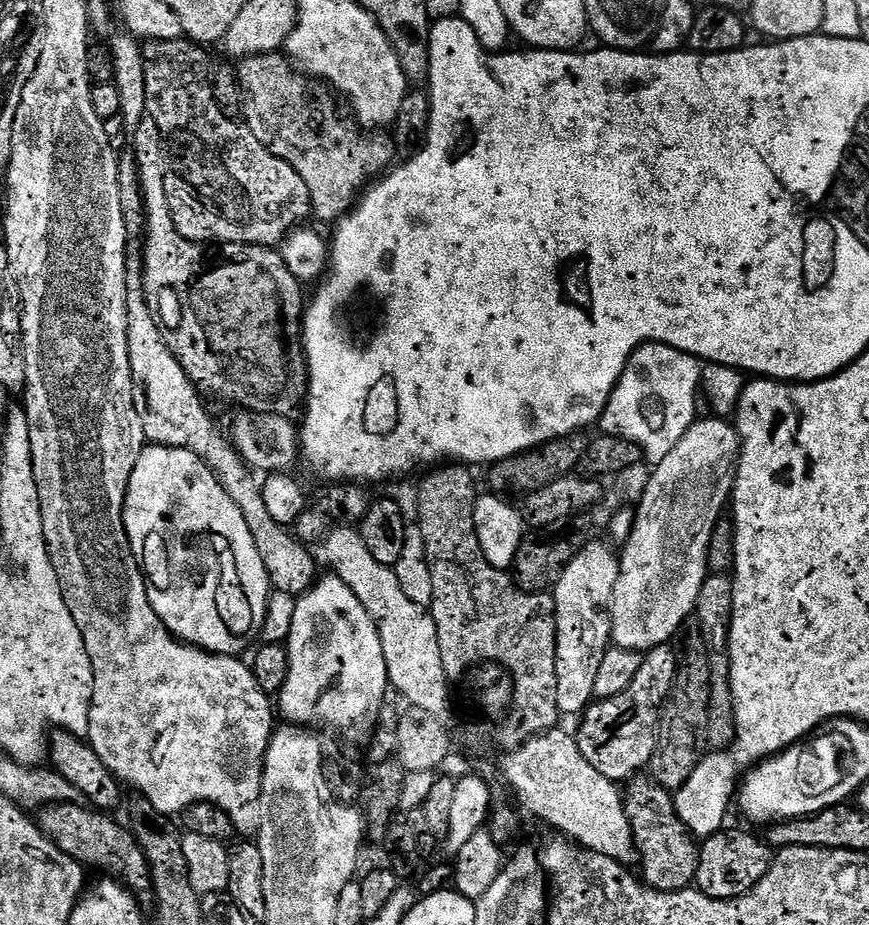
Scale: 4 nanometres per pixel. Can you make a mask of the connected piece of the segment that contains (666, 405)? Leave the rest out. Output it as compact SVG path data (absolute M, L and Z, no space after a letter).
M643 344L626 362L626 370L622 370L622 378L614 386L610 398L606 402L606 410L601 414L598 428L605 436L626 438L637 444L644 452L644 460L655 466L682 442L682 434L690 430L690 426L698 419L696 413L696 394L701 391L701 361L696 357L674 350L668 344Z

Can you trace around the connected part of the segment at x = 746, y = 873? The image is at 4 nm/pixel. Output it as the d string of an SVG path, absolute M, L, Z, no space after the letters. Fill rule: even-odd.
M728 831L715 832L699 845L700 857L694 881L699 892L719 900L733 900L758 886L758 882L762 882L770 870L774 855L773 849L761 837L759 840L748 832Z

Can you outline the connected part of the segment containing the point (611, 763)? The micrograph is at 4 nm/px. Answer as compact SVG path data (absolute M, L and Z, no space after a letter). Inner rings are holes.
M666 643L649 648L644 653L642 670L638 670L634 682L630 682L622 694L609 700L596 700L582 713L576 741L586 762L590 762L598 774L606 774L606 778L617 782L628 782L639 773L636 772L639 768L647 769L651 765L652 755L656 753L660 713L673 695L672 684L676 680L678 652L672 647Z

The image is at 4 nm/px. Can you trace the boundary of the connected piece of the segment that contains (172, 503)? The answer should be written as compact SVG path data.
M148 444L138 458L138 466L134 466L134 474L130 474L130 486L124 503L124 525L130 538L130 546L144 570L144 579L148 581L148 597L150 606L154 606L154 614L162 618L162 622L172 631L172 635L195 648L205 648L208 652L217 652L220 656L239 657L248 647L253 647L252 639L260 632L264 619L268 616L268 592L270 585L266 566L262 566L262 557L258 555L258 546L254 546L254 538L246 526L246 518L242 518L242 510L234 506L234 498L226 494L222 482L213 474L211 466L198 454L181 448L167 448L161 444Z

